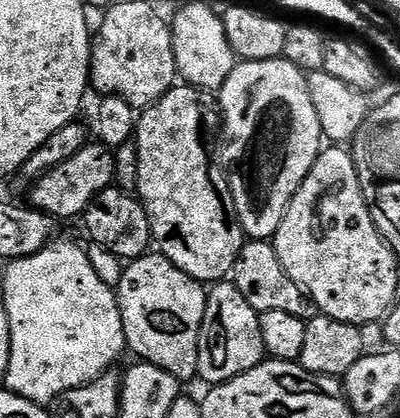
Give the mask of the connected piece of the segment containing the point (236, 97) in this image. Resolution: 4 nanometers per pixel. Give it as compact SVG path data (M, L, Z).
M286 58L271 59L270 61L250 61L245 59L237 62L236 68L226 77L226 81L218 88L218 102L222 116L222 166L228 177L228 184L234 197L234 205L238 209L240 224L245 236L249 240L271 240L278 233L278 225L282 225L282 217L286 217L286 209L290 201L298 193L300 186L306 181L306 177L314 169L322 150L322 125L318 121L318 113L314 113L314 101L310 101L310 89L308 88L308 75L299 71L293 63Z

